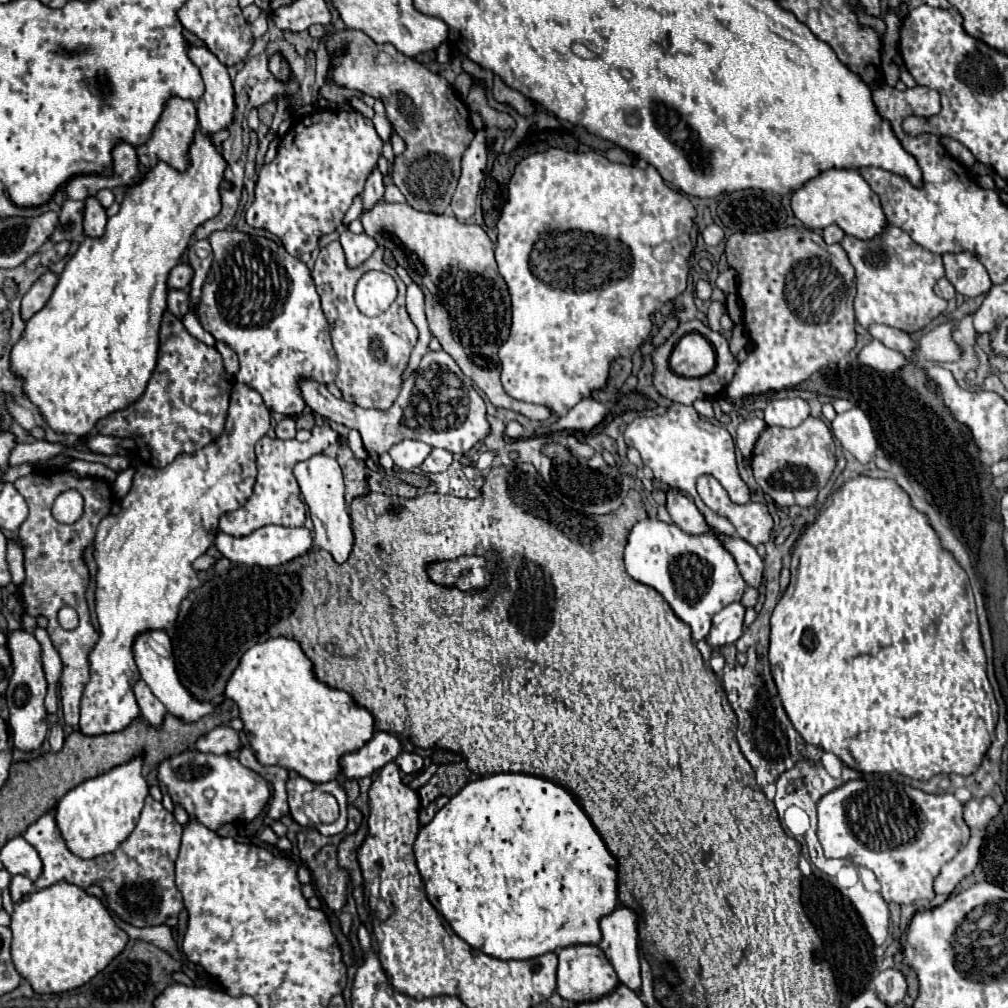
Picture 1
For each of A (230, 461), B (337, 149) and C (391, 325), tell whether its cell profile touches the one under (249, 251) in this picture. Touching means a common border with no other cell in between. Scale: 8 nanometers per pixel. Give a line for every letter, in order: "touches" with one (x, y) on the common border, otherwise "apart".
A: touches (257, 393)
B: touches (287, 251)
C: touches (327, 323)

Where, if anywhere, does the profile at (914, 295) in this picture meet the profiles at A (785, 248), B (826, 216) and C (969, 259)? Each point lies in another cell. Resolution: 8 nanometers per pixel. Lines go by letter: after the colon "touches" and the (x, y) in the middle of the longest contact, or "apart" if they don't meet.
A: touches (854, 281)
B: touches (867, 239)
C: touches (943, 265)

